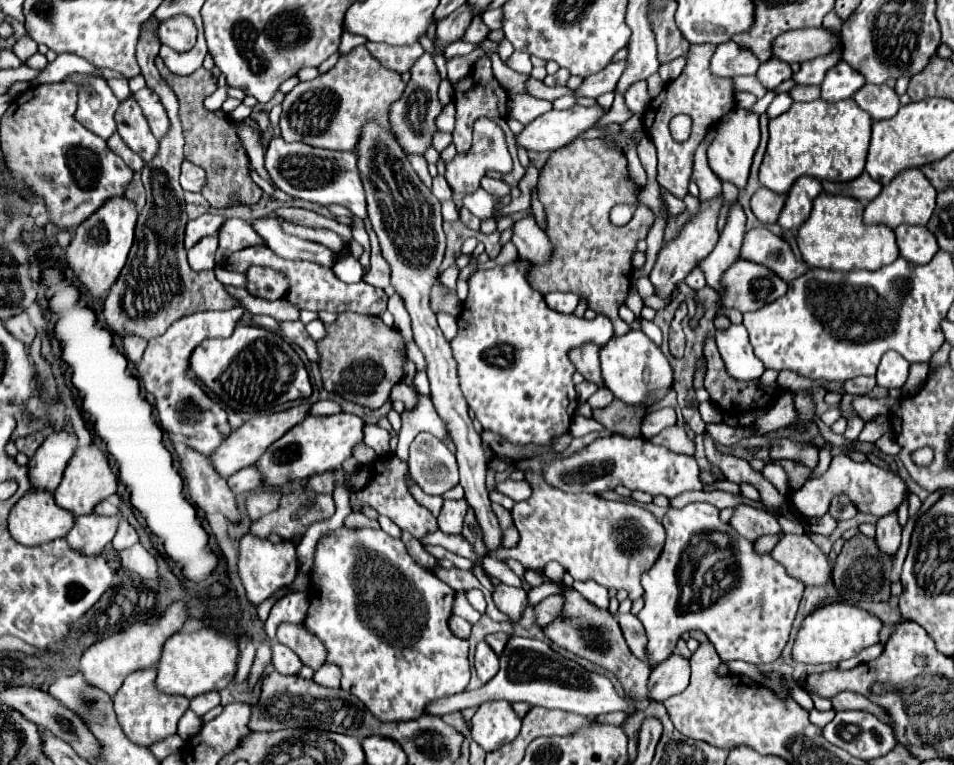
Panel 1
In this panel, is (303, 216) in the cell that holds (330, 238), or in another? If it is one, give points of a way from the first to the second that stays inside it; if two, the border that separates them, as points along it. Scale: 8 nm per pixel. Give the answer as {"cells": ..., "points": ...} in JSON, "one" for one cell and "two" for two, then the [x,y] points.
{"cells":"two","points":[[280,218],[288,219],[293,223],[298,223],[307,227],[331,229],[331,231],[335,231],[335,233],[338,233],[348,244]]}

